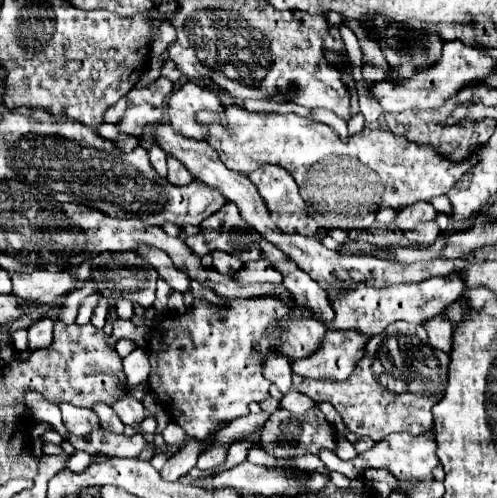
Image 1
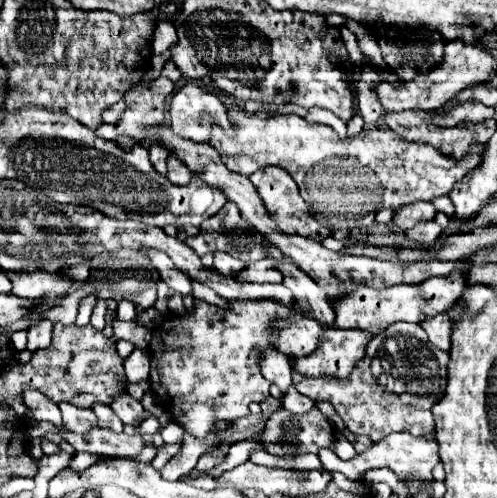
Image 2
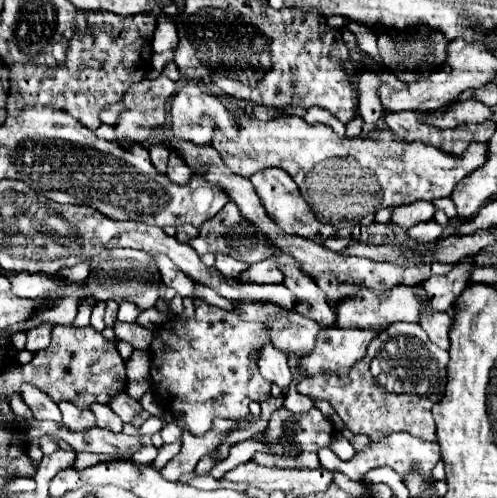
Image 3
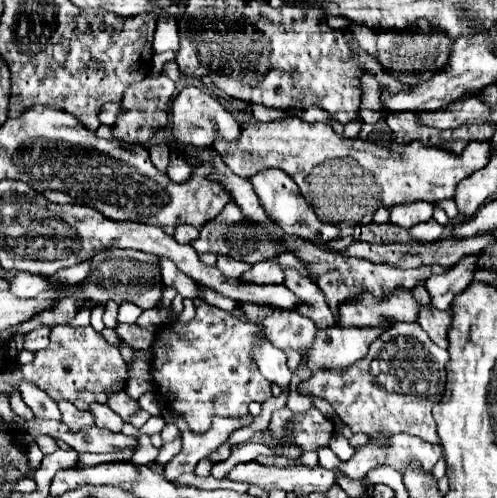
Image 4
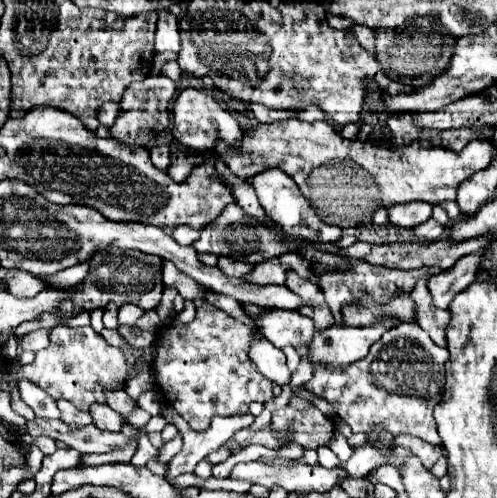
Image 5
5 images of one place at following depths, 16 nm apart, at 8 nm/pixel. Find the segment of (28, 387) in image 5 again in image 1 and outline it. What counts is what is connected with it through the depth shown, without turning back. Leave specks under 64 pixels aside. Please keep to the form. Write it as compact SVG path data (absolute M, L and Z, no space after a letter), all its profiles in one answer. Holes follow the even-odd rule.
M28 390L28 396L26 396L26 404L28 408L32 410L32 416L40 422L48 422L52 424L58 432L68 432L62 424L62 418L60 418L60 408L48 400L44 400L44 396L40 396L38 392L30 392Z

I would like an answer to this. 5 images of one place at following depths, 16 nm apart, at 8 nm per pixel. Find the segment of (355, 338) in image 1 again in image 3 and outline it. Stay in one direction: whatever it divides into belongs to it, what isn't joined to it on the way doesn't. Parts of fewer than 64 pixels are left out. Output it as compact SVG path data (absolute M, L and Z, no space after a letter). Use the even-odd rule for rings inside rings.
M324 328L316 336L316 348L300 360L300 366L310 372L338 372L346 374L354 362L364 358L364 352L382 330L356 330L356 328Z

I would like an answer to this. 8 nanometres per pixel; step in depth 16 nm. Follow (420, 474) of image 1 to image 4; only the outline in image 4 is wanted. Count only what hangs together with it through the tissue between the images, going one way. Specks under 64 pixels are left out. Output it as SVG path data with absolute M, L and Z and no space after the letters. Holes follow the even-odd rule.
M394 434L394 436L392 436L390 440L386 440L384 444L372 444L372 442L370 442L370 444L366 444L364 448L358 448L358 450L354 452L354 456L352 456L348 462L340 462L340 460L336 458L336 454L334 454L328 446L318 448L318 462L320 462L320 466L324 466L324 468L338 468L338 470L342 470L348 478L354 478L354 480L364 478L370 470L374 470L374 468L378 468L378 466L382 466L382 464L388 464L388 466L396 468L398 472L402 472L404 466L408 466L408 460L412 460L412 458L420 460L422 468L424 468L426 472L430 472L432 466L438 462L440 456L442 456L440 446L430 444L430 442L424 442L424 440L420 440L420 438L416 438L416 436L408 436L408 434Z

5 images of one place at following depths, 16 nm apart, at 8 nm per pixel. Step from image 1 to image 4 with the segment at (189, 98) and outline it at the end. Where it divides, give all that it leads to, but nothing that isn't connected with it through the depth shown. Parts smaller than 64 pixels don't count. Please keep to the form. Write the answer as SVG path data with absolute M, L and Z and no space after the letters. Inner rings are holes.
M196 86L182 88L172 102L172 134L176 136L176 140L182 144L190 144L194 148L212 148L216 132L220 132L228 142L236 140L240 136L240 116L232 116L220 104L220 100L204 94Z

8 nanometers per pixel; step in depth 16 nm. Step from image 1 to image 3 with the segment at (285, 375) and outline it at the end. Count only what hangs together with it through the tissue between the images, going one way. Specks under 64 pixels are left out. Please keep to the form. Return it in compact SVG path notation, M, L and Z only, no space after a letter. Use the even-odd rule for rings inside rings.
M264 344L264 346L256 348L254 354L256 354L256 364L260 368L260 374L266 380L270 380L272 384L286 390L292 380L292 372L286 364L286 354L280 352L278 348L274 348L272 344Z

